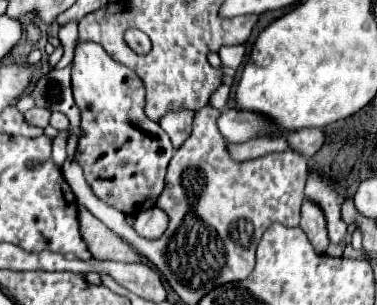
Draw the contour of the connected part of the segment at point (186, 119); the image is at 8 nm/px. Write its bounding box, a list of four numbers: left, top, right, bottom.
[158,111,194,149]

